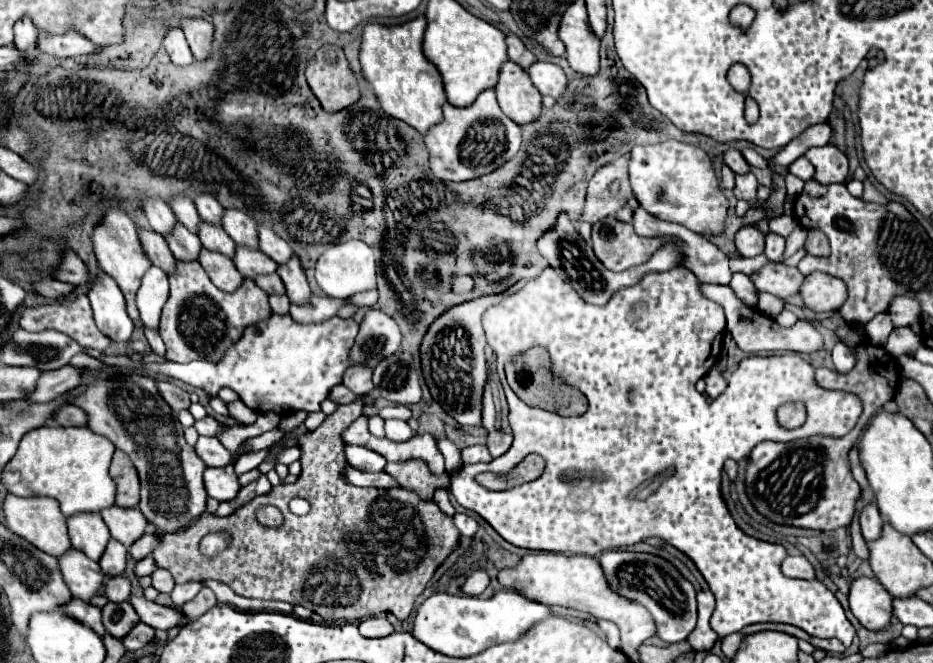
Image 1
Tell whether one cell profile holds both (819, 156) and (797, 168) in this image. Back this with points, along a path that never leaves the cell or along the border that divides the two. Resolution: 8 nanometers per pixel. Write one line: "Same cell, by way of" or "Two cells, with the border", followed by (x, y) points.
Two cells, with the border (804, 157), (807, 158), (807, 160), (809, 160), (811, 164), (814, 165), (815, 172), (813, 179)

